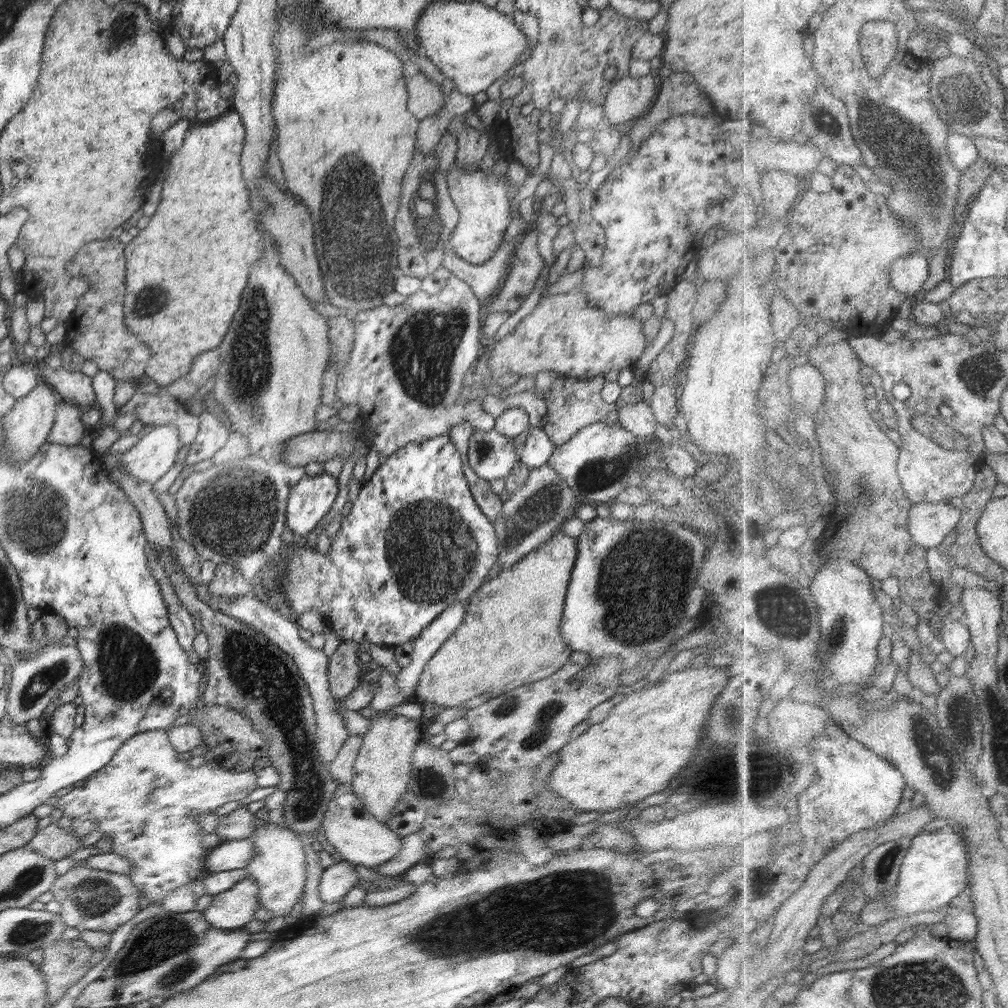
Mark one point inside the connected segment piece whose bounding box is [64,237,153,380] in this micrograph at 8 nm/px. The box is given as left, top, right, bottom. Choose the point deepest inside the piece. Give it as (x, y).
(96, 330)

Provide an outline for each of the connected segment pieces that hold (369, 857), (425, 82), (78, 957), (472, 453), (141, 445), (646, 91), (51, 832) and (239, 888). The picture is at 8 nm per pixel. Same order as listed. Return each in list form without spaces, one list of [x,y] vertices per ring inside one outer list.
[[[338,784],[335,789],[335,794],[327,805],[320,831],[321,840],[332,844],[341,860],[366,868],[388,862],[402,848],[401,837],[367,812],[363,801],[346,784]]]
[[[424,73],[406,77],[406,90],[408,91],[408,110],[419,120],[438,114],[444,108],[446,96],[438,82],[428,80]]]
[[[58,939],[55,943],[50,943],[43,948],[43,960],[39,965],[47,987],[48,1005],[54,1006],[61,998],[76,984],[80,978],[92,968],[90,957],[94,949],[86,944],[86,941],[78,939]]]
[[[474,429],[469,438],[466,461],[475,477],[489,482],[506,478],[520,460],[510,437],[496,429]]]
[[[164,425],[152,427],[152,430],[140,437],[140,440],[137,440],[137,443],[125,453],[116,454],[116,456],[105,453],[101,455],[101,458],[102,463],[104,463],[104,469],[108,472],[122,465],[124,470],[128,471],[128,474],[132,475],[132,477],[140,479],[146,484],[154,484],[174,466],[179,448],[180,432],[178,427],[176,425]]]
[[[653,74],[615,80],[602,102],[603,116],[608,118],[610,124],[623,128],[624,122],[638,119],[650,110],[656,94],[658,90]]]
[[[52,822],[44,830],[38,831],[26,848],[36,850],[38,854],[54,861],[68,858],[83,847],[82,838],[75,837],[74,830],[75,826],[64,829],[59,828],[56,822]]]
[[[247,875],[233,888],[216,894],[203,915],[214,928],[228,931],[242,929],[254,919],[254,913],[260,908],[258,894],[257,882]]]

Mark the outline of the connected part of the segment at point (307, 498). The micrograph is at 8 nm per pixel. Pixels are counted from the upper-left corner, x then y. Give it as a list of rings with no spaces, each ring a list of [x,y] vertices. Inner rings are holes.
[[[326,472],[302,477],[288,495],[285,522],[298,540],[304,540],[328,514],[338,496],[338,478]]]

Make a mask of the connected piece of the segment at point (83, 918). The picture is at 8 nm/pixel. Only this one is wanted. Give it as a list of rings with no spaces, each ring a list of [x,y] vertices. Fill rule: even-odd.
[[[86,866],[73,867],[64,875],[57,876],[55,884],[51,887],[54,899],[60,904],[59,915],[66,926],[74,926],[78,930],[95,930],[114,932],[119,926],[132,920],[140,912],[140,891],[133,884],[128,875],[121,875],[106,870],[96,870]]]

